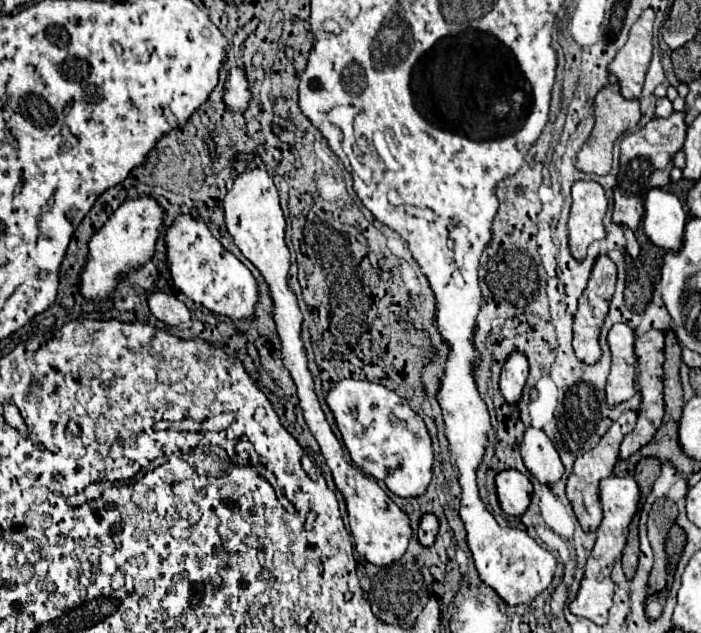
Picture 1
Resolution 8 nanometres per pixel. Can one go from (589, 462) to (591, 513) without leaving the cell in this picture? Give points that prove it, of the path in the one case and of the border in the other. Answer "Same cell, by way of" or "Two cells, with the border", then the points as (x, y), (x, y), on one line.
Same cell, by way of (591, 488)

